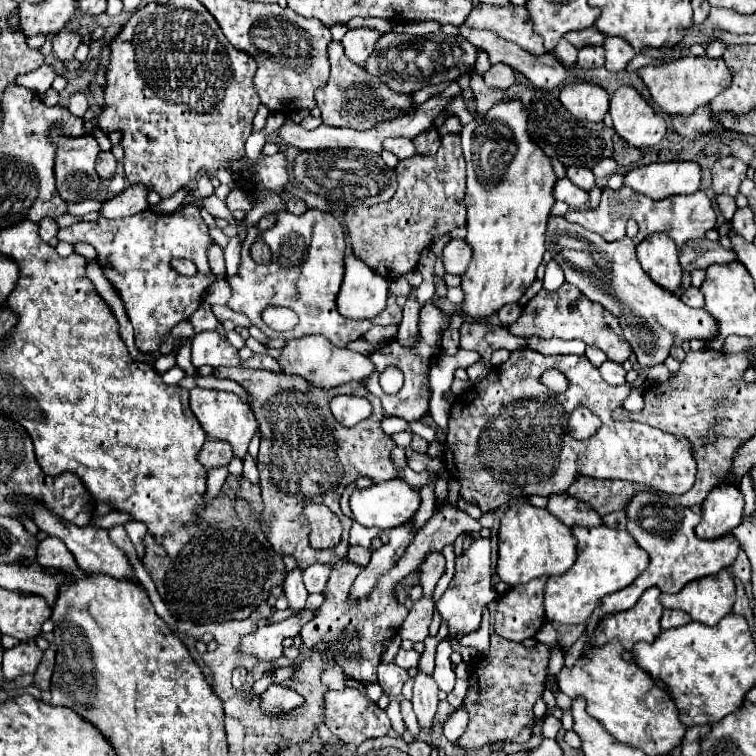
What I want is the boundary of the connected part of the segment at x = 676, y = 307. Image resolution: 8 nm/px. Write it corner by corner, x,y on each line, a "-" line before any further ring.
550,214
546,250
562,266
566,282
574,284
590,300
596,300
614,316
624,320
624,340
632,346
640,366
656,366
670,356
670,348
674,344
682,344
682,340
692,338
706,340
718,330
718,324
714,324
712,316
704,308
686,306
676,294
670,294
650,280
636,260
636,246
630,238
606,242
596,232
582,228
580,224
572,224
564,216

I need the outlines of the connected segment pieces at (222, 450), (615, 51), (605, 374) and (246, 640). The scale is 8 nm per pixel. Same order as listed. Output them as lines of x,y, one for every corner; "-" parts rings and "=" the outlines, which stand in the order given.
206,440
200,454
198,454
198,462
206,468
220,468
220,466
228,466
232,460
232,452
230,446
226,442
218,442
218,440
=
608,38
604,42
606,48
606,68
612,72
620,72
626,68
626,64
636,56
636,52
626,44
622,38
=
607,360
599,367
599,370
602,378
604,378
608,384
612,384
612,386
626,384
626,370
622,368
622,364
=
304,610
302,614
298,614
294,618
262,626
262,628
242,636
238,650
242,654
258,658
260,662
274,662
282,656
282,640
294,638
302,630
302,624
306,624
306,620
310,620
310,616
314,616
314,610

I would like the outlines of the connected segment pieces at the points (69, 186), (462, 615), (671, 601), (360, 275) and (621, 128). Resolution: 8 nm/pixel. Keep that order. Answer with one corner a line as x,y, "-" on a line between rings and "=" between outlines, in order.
86,134
78,140
58,140
56,156
56,190
66,202
82,202
98,190
100,178
94,162
100,148
=
478,536
472,546
460,556
456,558
456,572
454,578
448,586
448,590
444,592
444,596
438,602
438,610
442,614
442,620
448,622
450,634
458,634
458,632
474,632
480,628
480,620
482,620
482,610
484,606
488,606
494,598
498,598
498,592
492,588
492,570
490,570
490,538
482,538
=
726,570
716,576
706,576
686,584
678,594
660,594
664,608
678,608
692,616
692,620
706,626
718,624
726,614
732,612
736,586
=
346,254
346,272
338,292
338,312
354,320
370,320
386,308
388,282
354,254
=
622,86
610,100
614,130
630,146
654,148
666,134
666,120
632,86

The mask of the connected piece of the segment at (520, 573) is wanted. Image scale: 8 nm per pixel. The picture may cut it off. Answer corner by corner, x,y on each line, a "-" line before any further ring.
512,504
498,528
498,564
496,574
508,586
526,584
538,576
564,574
576,560
576,540
572,530
552,516
546,508
530,504

